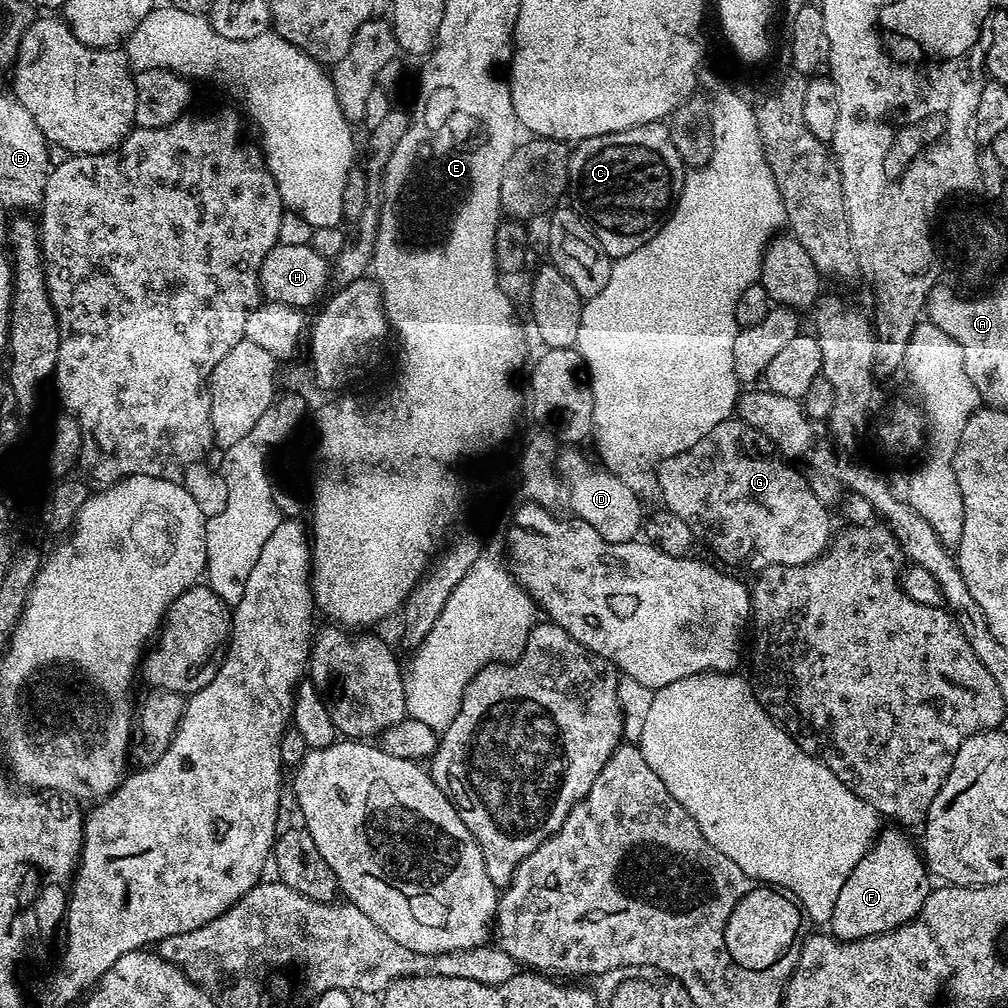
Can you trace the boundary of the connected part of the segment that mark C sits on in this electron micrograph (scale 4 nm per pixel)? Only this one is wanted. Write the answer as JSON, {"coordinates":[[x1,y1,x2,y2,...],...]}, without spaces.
{"coordinates":[[660,122,634,126,621,132,591,136,579,141,571,149,568,158,570,196,572,192,573,198,576,199,575,207,586,214,588,223,596,232,598,242,602,242,606,254,613,258,630,254,638,246,654,238,654,234,658,234,661,217,648,215,651,212,667,213,673,207,685,175,686,165,681,162,678,150,674,150,674,142,667,127]]}

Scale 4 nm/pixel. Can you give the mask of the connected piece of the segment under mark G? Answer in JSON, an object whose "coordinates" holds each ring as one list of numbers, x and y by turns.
{"coordinates":[[729,418,722,421,720,425,715,426,714,430,710,430,697,445,691,446,684,453,674,454,673,457,662,461,659,466,658,482,660,484,658,496,664,499,663,507,674,513,678,518,682,518,682,522,686,522,686,526,690,526,692,535,697,541,705,540,726,563,737,564,740,568,759,570,770,566,805,564,811,560,817,560,828,549,828,545,834,539,832,520,828,517,828,508,823,504,825,501,822,499,820,492,810,485,805,473,799,467,793,466,777,452,776,445,770,442,770,438,766,438,766,434,754,430,745,420,739,418]]}

